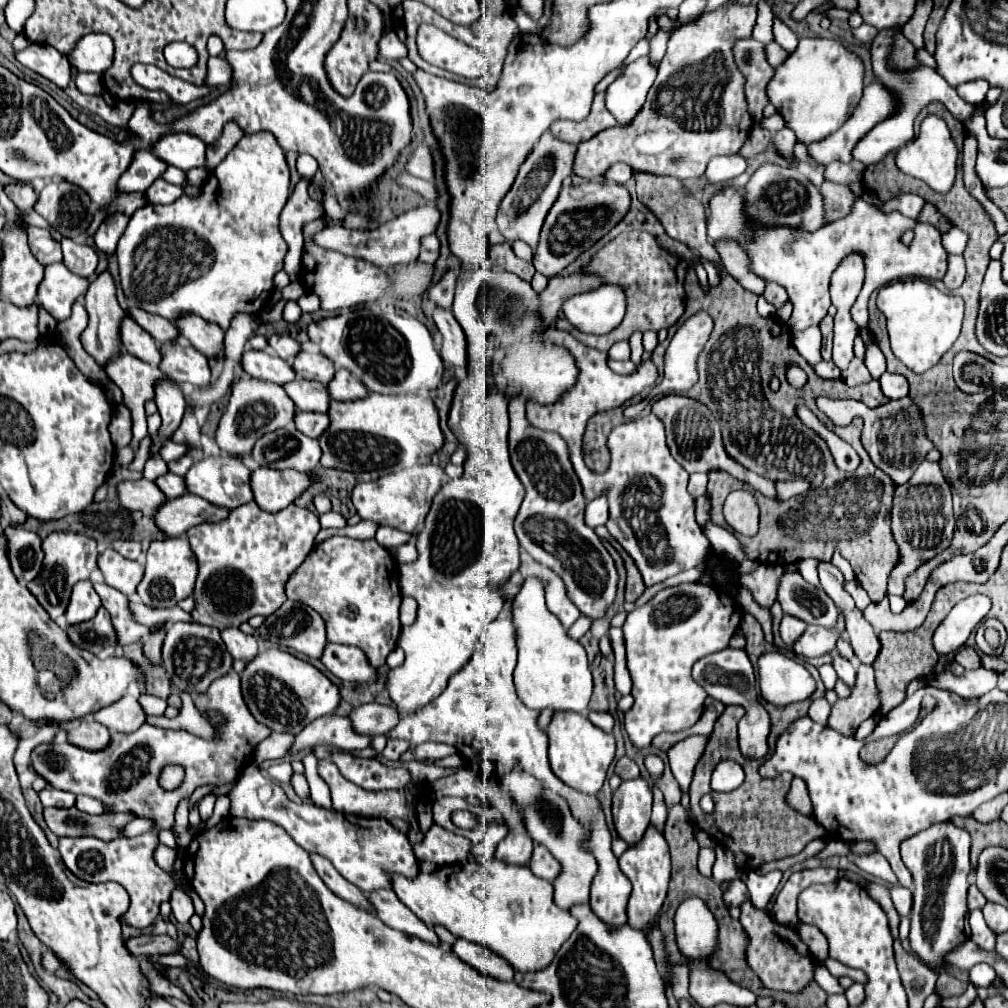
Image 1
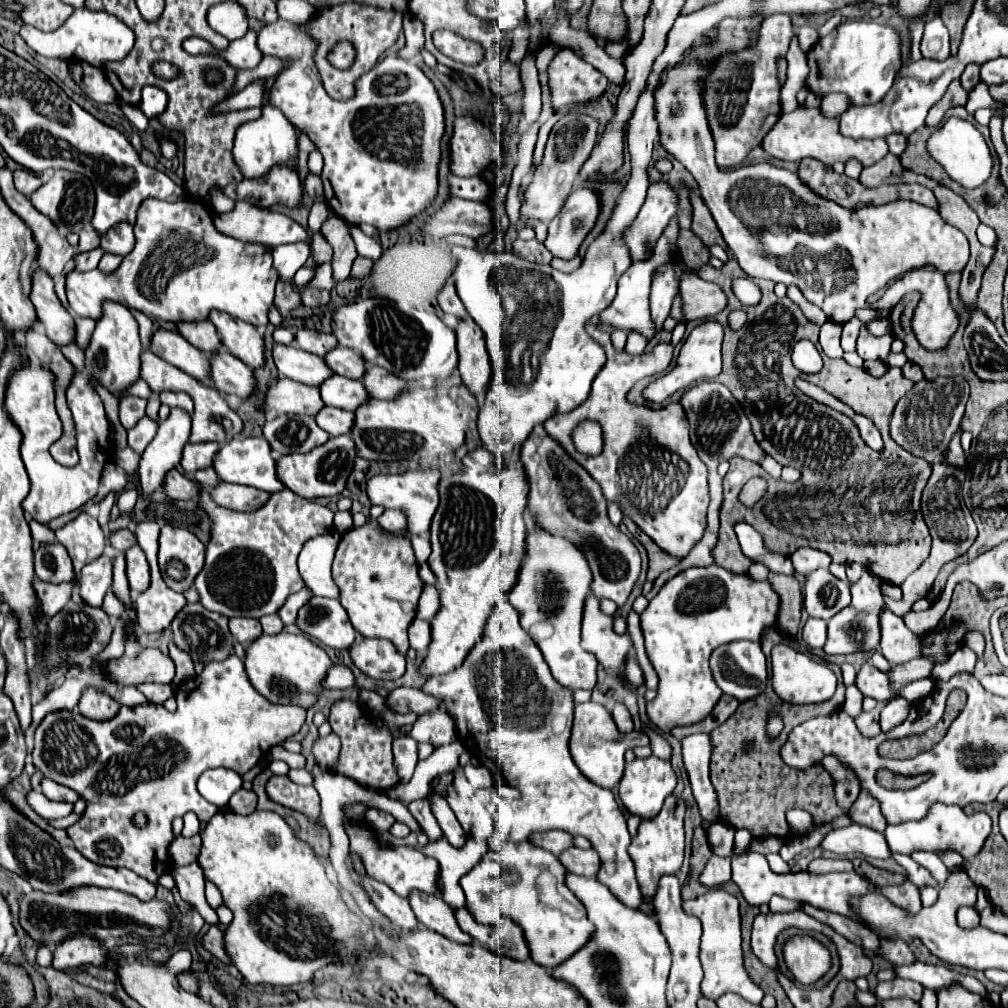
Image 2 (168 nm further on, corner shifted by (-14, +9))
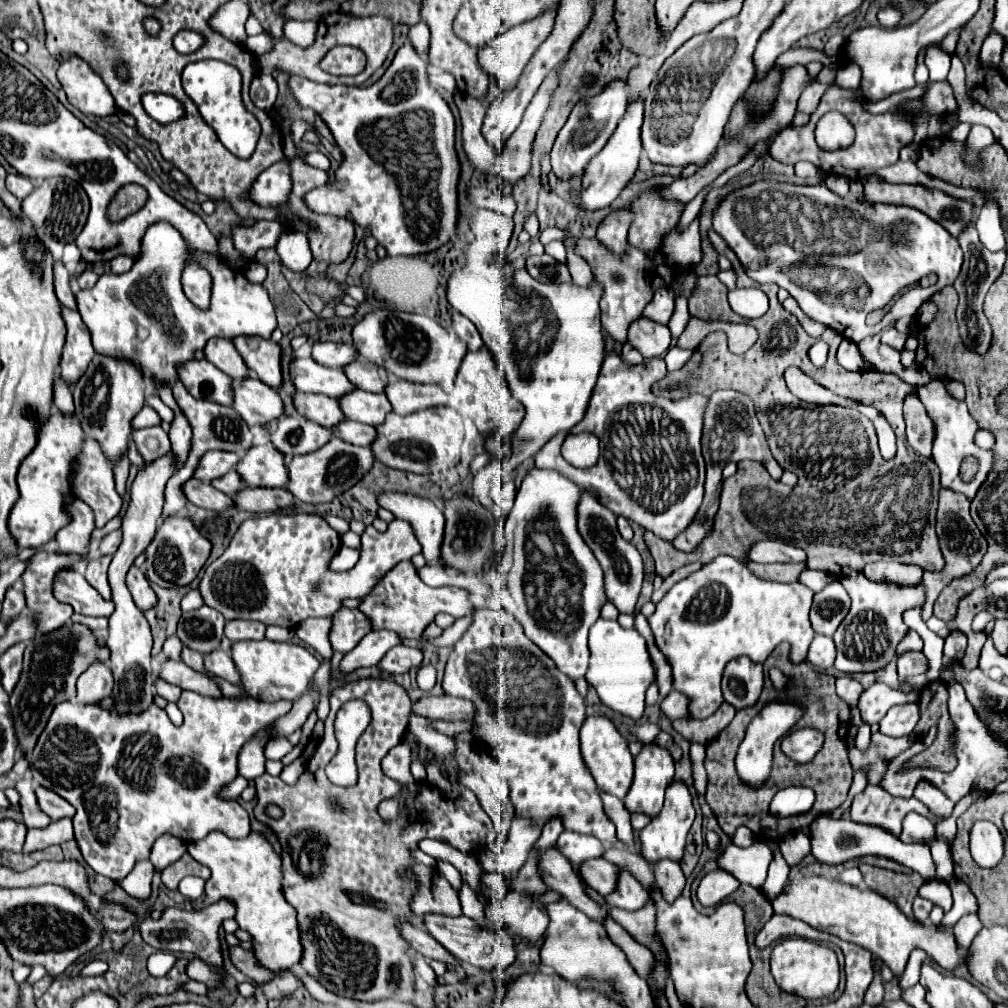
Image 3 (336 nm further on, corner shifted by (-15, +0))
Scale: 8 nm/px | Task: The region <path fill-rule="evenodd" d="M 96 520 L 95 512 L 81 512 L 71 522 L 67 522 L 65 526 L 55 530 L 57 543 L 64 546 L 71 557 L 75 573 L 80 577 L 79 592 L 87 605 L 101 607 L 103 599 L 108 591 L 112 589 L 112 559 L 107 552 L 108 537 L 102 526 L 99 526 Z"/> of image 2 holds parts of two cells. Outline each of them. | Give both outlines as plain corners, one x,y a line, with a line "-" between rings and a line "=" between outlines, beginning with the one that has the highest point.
89,510
54,531
57,543
68,551
78,575
83,567
107,550
107,533
99,525
95,512
=
105,552
81,570
79,592
87,605
101,607
103,599
112,589
112,559

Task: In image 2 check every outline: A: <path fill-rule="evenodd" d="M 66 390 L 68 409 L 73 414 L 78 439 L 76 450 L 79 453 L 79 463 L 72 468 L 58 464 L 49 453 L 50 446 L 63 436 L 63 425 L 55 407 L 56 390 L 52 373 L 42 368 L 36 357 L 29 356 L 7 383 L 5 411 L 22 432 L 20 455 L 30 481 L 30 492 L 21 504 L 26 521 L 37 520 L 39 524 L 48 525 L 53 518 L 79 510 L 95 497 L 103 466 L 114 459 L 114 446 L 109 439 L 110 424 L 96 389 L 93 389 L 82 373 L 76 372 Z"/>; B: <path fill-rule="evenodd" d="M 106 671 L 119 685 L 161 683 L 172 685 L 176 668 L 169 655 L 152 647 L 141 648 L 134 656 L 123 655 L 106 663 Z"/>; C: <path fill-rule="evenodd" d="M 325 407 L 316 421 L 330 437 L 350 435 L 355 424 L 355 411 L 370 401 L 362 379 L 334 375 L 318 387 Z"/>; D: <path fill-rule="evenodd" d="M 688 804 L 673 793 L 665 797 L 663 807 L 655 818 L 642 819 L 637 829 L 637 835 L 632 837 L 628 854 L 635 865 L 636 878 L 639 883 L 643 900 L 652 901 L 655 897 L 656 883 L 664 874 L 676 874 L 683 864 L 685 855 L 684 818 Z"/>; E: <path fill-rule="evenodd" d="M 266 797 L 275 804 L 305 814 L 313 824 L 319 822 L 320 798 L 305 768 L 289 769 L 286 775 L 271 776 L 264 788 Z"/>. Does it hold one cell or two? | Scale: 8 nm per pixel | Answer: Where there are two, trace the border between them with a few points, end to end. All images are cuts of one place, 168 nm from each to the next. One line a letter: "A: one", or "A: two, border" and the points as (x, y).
A: one
B: one
C: two, border (325, 405), (340, 407), (354, 411)
D: one
E: two, border (285, 775), (295, 783), (311, 785)

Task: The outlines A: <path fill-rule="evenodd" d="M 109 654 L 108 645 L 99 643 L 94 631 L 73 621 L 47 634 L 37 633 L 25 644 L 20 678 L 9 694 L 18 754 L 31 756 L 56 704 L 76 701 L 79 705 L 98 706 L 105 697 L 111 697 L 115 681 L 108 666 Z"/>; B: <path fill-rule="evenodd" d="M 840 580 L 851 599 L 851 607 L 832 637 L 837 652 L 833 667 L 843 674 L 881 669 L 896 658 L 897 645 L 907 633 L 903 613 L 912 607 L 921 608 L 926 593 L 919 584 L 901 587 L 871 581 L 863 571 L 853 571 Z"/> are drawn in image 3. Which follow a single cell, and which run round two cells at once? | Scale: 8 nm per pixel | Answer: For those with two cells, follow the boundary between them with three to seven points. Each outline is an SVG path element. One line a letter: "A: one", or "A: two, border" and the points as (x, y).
A: two, border (107, 665), (97, 660), (76, 680), (74, 700)
B: one

